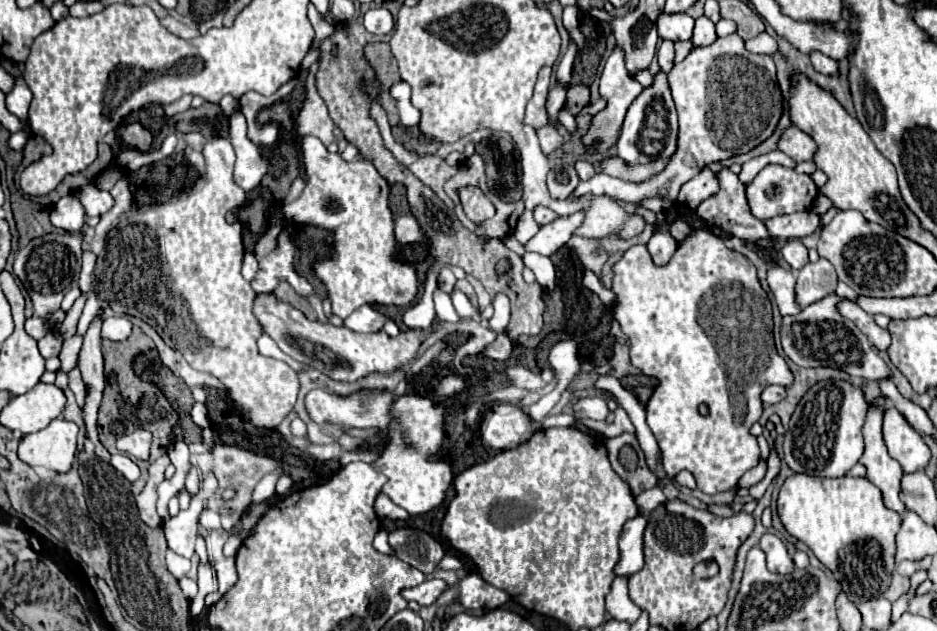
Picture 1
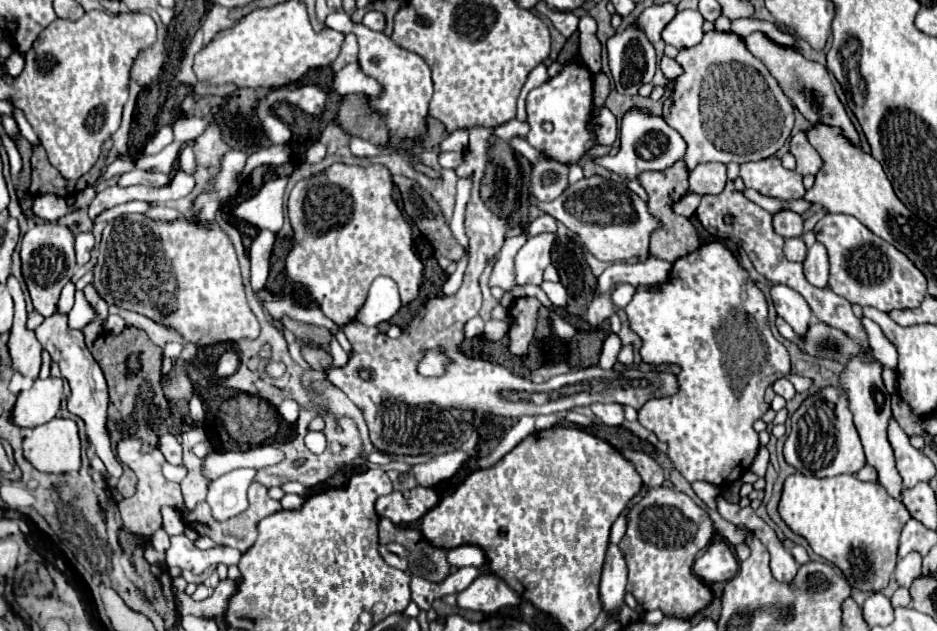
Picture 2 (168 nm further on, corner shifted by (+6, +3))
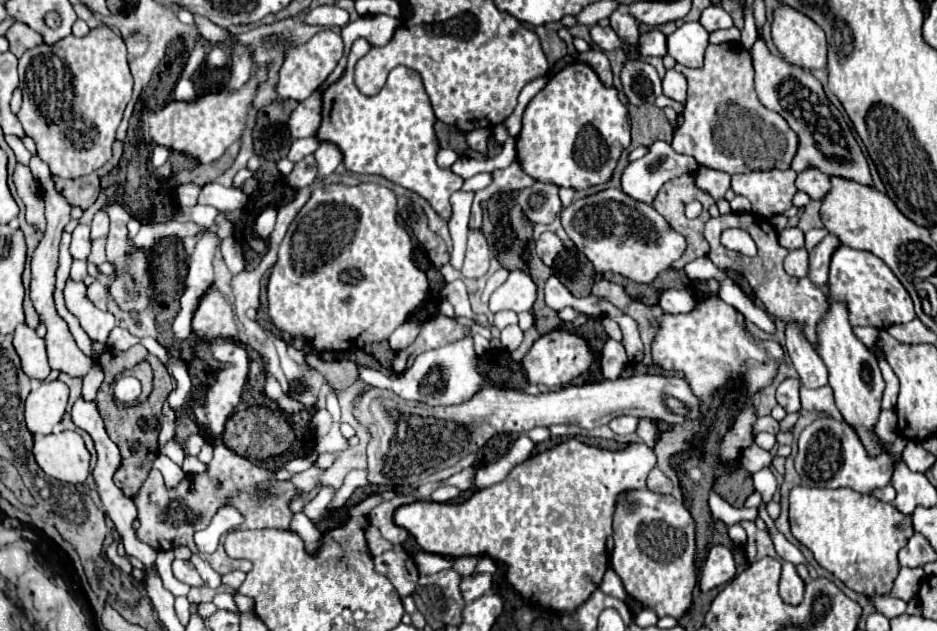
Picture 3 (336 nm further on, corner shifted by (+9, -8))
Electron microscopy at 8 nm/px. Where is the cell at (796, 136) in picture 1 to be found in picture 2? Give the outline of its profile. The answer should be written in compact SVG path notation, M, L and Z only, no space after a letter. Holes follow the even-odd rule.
M806 133L792 135L790 151L796 157L796 173L800 173L800 175L816 175L824 165L818 151L808 143Z

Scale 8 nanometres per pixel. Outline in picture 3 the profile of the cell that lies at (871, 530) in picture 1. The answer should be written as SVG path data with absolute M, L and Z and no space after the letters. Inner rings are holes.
M795 486L789 494L789 524L791 524L791 534L813 552L819 566L829 570L847 588L863 596L885 596L891 592L899 572L897 552L913 536L911 516L905 516L893 504L881 502L871 494L855 492L853 488L829 490L829 488L815 488L815 486L813 488Z

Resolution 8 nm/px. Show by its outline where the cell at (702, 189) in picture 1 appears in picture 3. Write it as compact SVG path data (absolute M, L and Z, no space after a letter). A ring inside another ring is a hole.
M701 166L695 172L695 184L697 184L697 188L707 192L715 200L715 204L717 204L721 214L729 214L731 212L729 202L725 200L725 192L731 186L731 176L727 172L719 172L719 170L711 170L711 168Z

